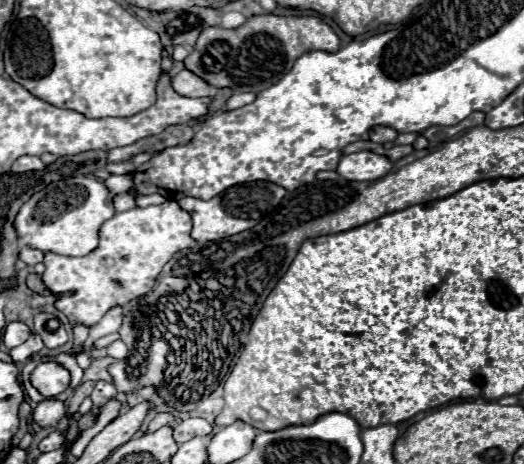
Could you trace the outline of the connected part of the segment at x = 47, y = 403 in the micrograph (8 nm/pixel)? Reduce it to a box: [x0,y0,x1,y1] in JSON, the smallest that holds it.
[33,399,65,427]

